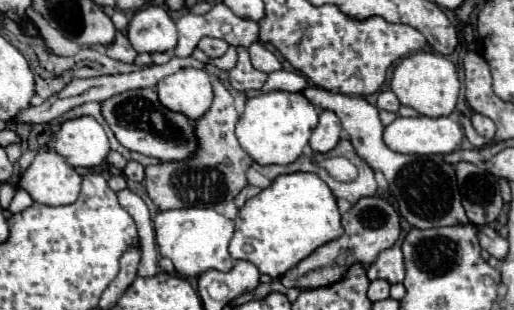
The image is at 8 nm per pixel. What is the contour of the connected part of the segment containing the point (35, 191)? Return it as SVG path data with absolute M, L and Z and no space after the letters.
M39 152L21 174L19 188L45 206L73 204L81 190L81 176L57 152Z

